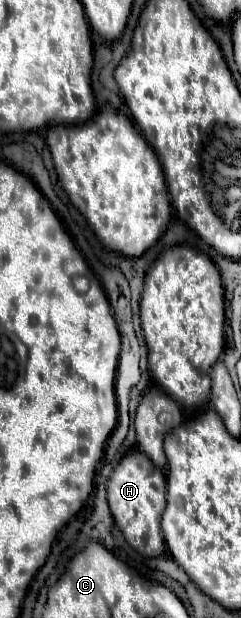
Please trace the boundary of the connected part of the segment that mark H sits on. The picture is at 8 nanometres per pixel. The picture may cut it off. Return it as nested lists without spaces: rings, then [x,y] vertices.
[[[133,450],[125,454],[107,482],[107,502],[115,518],[115,524],[123,530],[127,542],[143,556],[157,556],[165,552],[165,542],[161,534],[165,488],[167,488],[167,480],[163,472],[159,472],[159,468],[153,466],[153,462],[141,450]]]

